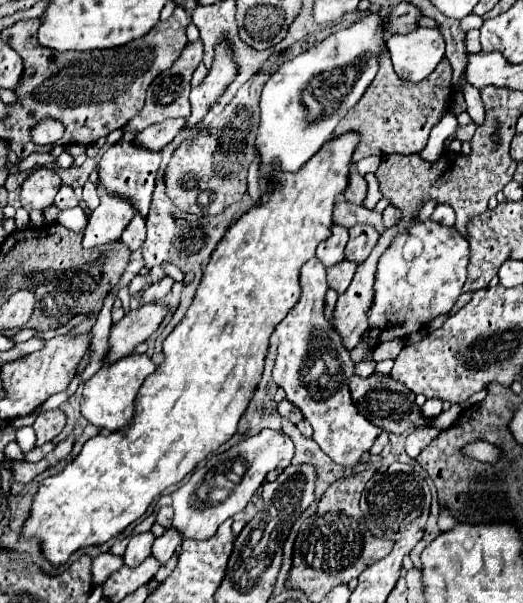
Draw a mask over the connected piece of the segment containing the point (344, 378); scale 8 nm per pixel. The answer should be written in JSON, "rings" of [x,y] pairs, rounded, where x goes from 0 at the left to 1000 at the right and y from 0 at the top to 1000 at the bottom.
{"rings":[[[591,430],[576,443],[576,496],[572,502],[549,519],[549,526],[526,542],[526,556],[533,559],[533,582],[522,609],[522,632],[545,645],[549,662],[564,668],[583,695],[598,708],[598,728],[610,735],[610,741],[641,765],[641,768],[690,768],[694,751],[702,751],[721,728],[721,721],[732,715],[706,701],[675,672],[671,652],[667,652],[667,629],[679,622],[679,602],[656,575],[652,556],[641,549],[641,539],[621,526],[621,486],[625,486],[625,466],[621,466],[621,443],[606,430]]]}

